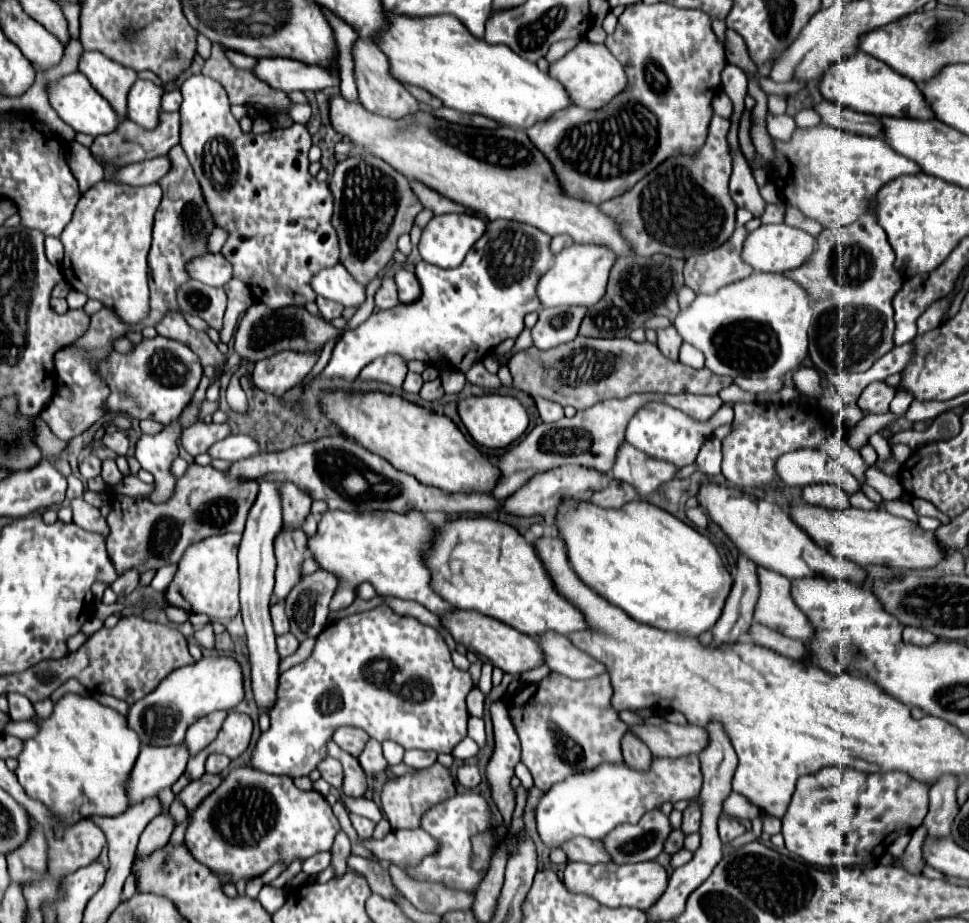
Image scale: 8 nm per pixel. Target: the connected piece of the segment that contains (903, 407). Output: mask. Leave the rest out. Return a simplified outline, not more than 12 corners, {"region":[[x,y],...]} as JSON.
{"region":[[900,390],[890,410],[904,414],[912,400],[912,392]]}

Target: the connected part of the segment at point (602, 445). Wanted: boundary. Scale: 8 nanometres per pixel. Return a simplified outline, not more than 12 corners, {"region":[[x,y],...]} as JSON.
{"region":[[632,394],[538,424],[500,458],[494,498],[580,464],[608,474],[648,402],[708,422],[718,396]]}

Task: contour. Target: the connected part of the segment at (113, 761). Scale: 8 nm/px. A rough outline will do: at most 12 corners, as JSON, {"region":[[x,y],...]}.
{"region":[[64,694],[14,770],[62,836],[122,814],[140,740]]}

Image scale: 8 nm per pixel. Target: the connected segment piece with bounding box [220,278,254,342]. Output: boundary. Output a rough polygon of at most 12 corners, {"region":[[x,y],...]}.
{"region":[[246,282],[224,284],[228,308],[220,338],[232,338],[238,318],[254,302]]}

